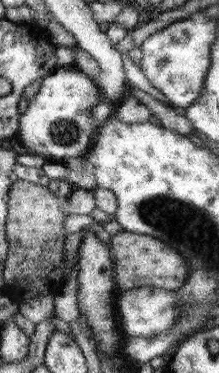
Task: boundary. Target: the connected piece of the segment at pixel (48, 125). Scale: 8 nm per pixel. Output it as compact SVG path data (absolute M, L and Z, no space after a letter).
M56 68L42 78L40 92L29 99L29 107L19 115L16 139L33 151L46 163L62 163L66 158L83 157L93 143L96 134L93 125L93 108L103 101L99 86L81 70Z

